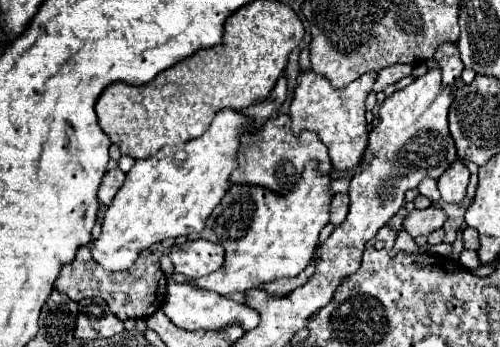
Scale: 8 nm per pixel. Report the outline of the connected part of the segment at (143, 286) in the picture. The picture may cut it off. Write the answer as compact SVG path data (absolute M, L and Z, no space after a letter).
M80 247L78 255L72 263L68 263L66 267L62 267L60 277L54 283L56 291L66 293L72 301L80 301L86 297L102 297L110 311L120 319L146 319L150 317L154 311L158 311L164 303L166 297L166 277L160 269L160 257L150 253L148 257L138 257L138 261L120 273L112 273L102 269L98 263L94 263L92 255L90 255L90 247Z

